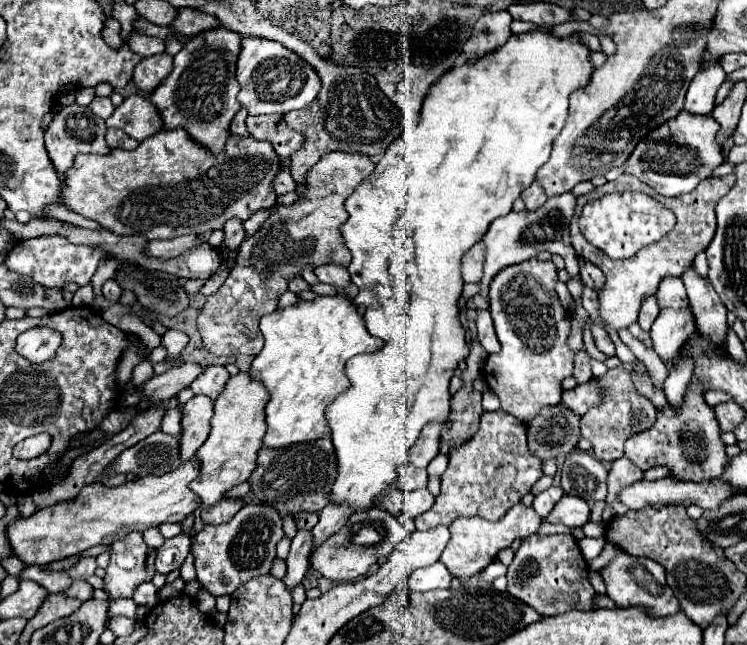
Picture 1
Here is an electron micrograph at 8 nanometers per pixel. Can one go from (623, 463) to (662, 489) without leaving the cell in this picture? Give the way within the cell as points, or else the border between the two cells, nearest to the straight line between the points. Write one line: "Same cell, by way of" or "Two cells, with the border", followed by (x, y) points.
Two cells, with the border (630, 510), (630, 508), (627, 508), (627, 506), (618, 501), (620, 489), (628, 486), (630, 483), (633, 484), (633, 482), (644, 479)

